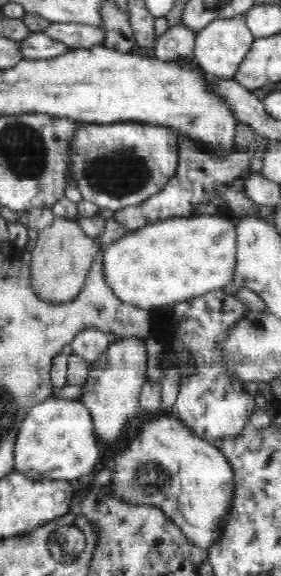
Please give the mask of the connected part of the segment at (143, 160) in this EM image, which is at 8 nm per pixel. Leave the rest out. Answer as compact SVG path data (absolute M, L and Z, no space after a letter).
M121 121L115 122L115 124L82 123L81 128L77 129L75 140L71 142L70 175L73 184L80 190L82 200L93 202L99 209L109 209L117 212L129 206L139 206L152 194L159 192L167 184L169 178L175 174L178 163L179 140L179 134L175 134L175 130L163 130L163 125L139 126L139 123L135 121Z

